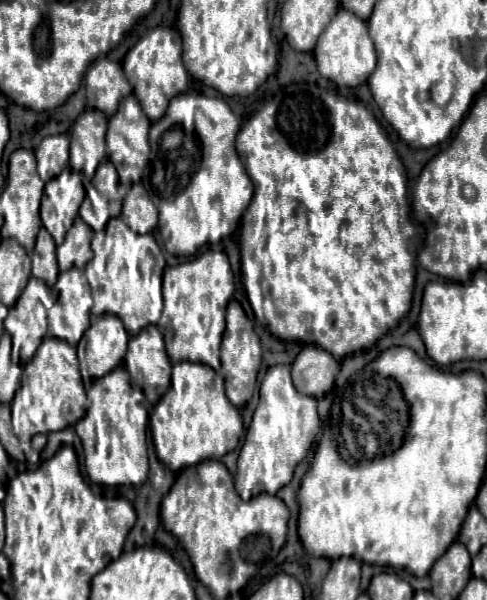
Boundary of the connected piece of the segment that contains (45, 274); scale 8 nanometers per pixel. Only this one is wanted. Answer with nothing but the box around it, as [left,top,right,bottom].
[33,229,59,287]

